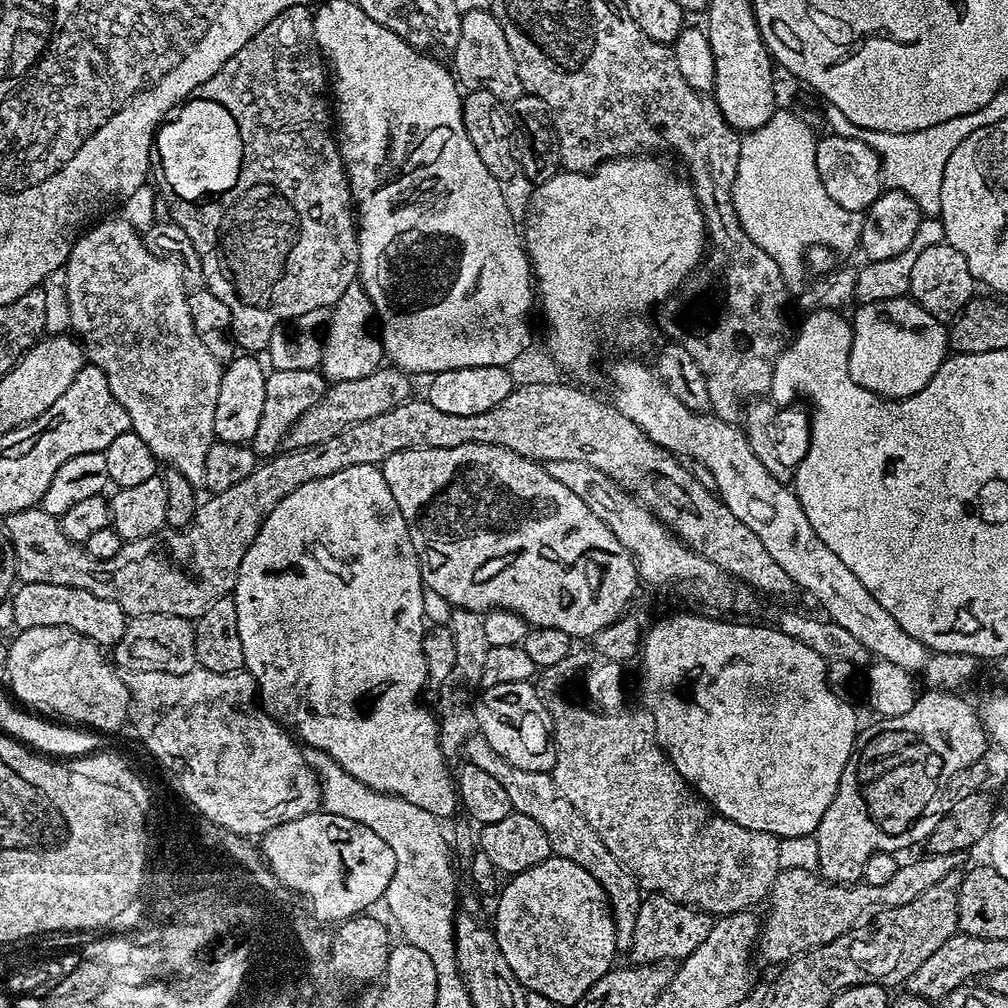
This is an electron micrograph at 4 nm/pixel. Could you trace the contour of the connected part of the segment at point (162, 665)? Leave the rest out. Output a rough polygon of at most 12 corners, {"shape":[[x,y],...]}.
{"shape":[[177,615],[129,619],[113,645],[122,670],[188,673],[195,625]]}

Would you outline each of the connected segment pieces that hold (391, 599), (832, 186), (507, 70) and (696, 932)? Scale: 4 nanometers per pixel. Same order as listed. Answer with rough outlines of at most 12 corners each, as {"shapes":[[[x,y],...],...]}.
{"shapes":[[[383,471],[286,494],[244,668],[366,786],[458,812],[424,579]],[[821,135],[826,194],[863,214],[885,187],[880,155],[864,140]],[[488,8],[463,13],[450,56],[468,92],[525,95],[514,54]],[[640,901],[635,963],[679,962],[710,935],[711,912]]]}

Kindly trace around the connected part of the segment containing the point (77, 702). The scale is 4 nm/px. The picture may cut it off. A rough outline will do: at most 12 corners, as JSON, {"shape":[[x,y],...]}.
{"shape":[[62,626],[8,644],[32,712],[113,734],[129,723],[105,649]]}

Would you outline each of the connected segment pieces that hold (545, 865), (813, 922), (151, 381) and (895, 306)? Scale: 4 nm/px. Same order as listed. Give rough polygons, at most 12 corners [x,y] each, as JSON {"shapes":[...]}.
{"shapes":[[[555,854],[499,889],[528,992],[574,1006],[618,955],[594,874]],[[963,852],[901,863],[886,886],[785,867],[759,947],[783,966],[926,894]],[[127,219],[77,236],[68,326],[204,488],[222,366]],[[908,296],[860,304],[850,378],[886,400],[931,385],[948,328]]]}

